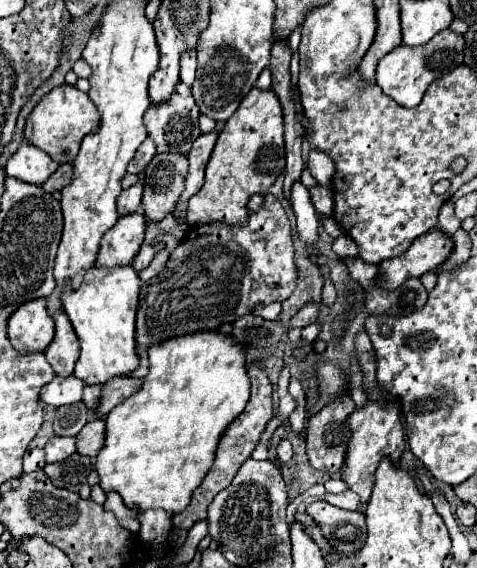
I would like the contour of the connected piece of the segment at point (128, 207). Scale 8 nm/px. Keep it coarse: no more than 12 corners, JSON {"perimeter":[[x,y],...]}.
{"perimeter":[[145,176],[121,192],[117,210],[121,216],[139,208]]}

